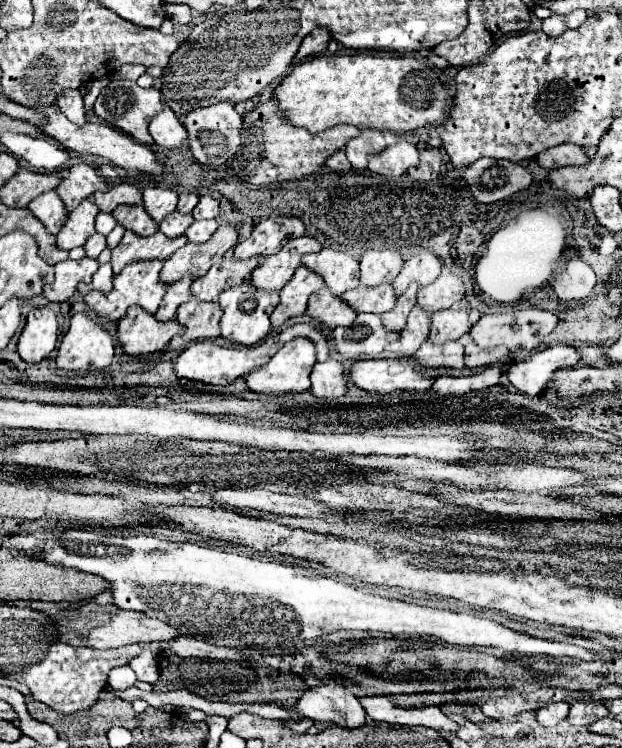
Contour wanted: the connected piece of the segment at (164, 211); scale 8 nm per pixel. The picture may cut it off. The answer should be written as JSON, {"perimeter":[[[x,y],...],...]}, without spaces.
{"perimeter":[[[146,188],[142,192],[142,196],[144,196],[142,204],[156,224],[160,224],[168,214],[172,214],[176,210],[176,204],[178,204],[178,194],[174,190]]]}

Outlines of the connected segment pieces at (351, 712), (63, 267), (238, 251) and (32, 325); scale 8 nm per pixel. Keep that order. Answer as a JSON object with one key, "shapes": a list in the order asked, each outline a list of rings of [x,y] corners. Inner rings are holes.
{"shapes":[[[[322,680],[322,684],[304,692],[292,710],[298,716],[340,728],[360,728],[366,724],[366,712],[358,698],[334,680]]],[[[82,258],[82,260],[64,260],[54,266],[56,268],[56,280],[52,284],[44,286],[42,296],[46,298],[48,304],[52,302],[66,302],[76,286],[80,282],[90,284],[94,272],[98,270],[98,262],[92,258]]],[[[276,216],[276,218],[260,220],[254,226],[252,236],[234,246],[234,258],[246,260],[252,256],[272,256],[280,252],[290,238],[302,234],[304,234],[304,224],[298,218]]],[[[50,306],[34,308],[18,340],[18,354],[24,362],[36,364],[50,358],[58,340],[58,318]]]]}

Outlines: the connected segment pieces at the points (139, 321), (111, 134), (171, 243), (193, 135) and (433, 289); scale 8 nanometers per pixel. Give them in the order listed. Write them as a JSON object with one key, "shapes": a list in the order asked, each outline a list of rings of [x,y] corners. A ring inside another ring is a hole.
{"shapes":[[[[130,308],[128,316],[118,322],[116,334],[124,354],[134,358],[148,358],[156,352],[162,352],[166,344],[182,334],[184,330],[176,320],[170,324],[160,324],[154,316],[148,316],[142,308]]],[[[48,106],[48,108],[40,108],[46,116],[48,116],[48,124],[42,128],[44,134],[52,136],[54,140],[58,140],[66,150],[74,150],[80,154],[94,154],[94,156],[102,156],[106,160],[110,160],[114,166],[120,166],[124,170],[130,172],[144,172],[144,174],[166,174],[168,170],[160,164],[160,160],[156,158],[156,154],[148,148],[142,146],[140,142],[132,140],[132,136],[118,132],[116,128],[110,128],[106,124],[100,122],[86,122],[82,128],[72,124],[60,110],[58,106]]],[[[126,232],[120,244],[112,250],[112,260],[110,260],[112,270],[114,274],[120,274],[124,266],[136,260],[166,260],[184,244],[186,244],[186,236],[168,240],[168,236],[164,236],[162,232],[156,232],[146,238],[132,236],[130,232]]],[[[214,104],[204,110],[190,112],[188,116],[182,118],[186,130],[188,130],[188,146],[194,154],[194,160],[202,166],[208,168],[220,168],[228,158],[232,158],[242,140],[240,140],[240,130],[242,130],[242,116],[234,110],[232,104]]],[[[444,268],[442,274],[436,278],[436,282],[418,290],[416,298],[418,298],[418,306],[426,314],[434,314],[438,310],[452,308],[458,300],[464,298],[464,292],[466,292],[466,286],[462,278],[458,278],[448,268]]]]}

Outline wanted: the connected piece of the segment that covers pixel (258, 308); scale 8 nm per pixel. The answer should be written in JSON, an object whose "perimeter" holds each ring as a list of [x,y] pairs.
{"perimeter":[[[244,282],[236,288],[224,290],[218,300],[222,308],[222,320],[220,320],[220,336],[228,344],[242,344],[242,346],[254,346],[262,342],[264,336],[270,334],[270,314],[274,312],[278,304],[278,292],[260,292],[252,288],[250,282]]]}

